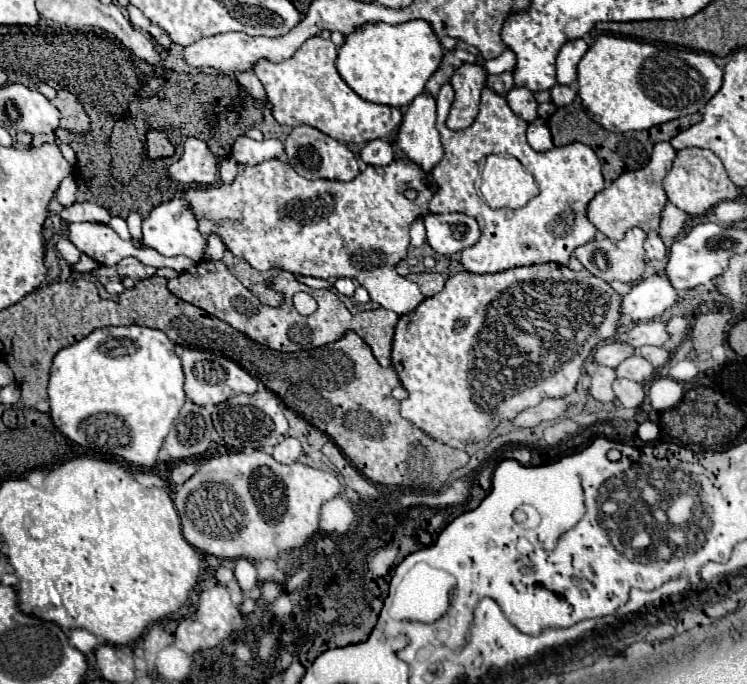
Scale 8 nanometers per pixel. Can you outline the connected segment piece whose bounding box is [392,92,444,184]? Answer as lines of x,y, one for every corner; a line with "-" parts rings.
422,92
408,106
408,112
404,114
402,124
400,124
400,128
398,128
396,136
394,136
394,142
392,142
392,146
402,150
410,160
418,162
426,170
426,176
428,176
430,184
434,184
434,180
430,176
430,168
436,166
442,160
442,154
444,154
442,152
442,144
440,144
440,136
438,136
438,130
436,130
434,122
436,122
436,98
430,96
428,92

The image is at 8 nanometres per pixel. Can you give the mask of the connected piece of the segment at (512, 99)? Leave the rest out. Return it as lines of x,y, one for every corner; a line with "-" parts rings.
514,86
506,96
508,100
508,106
512,108
512,112
516,112
516,116
520,116
522,120
526,122
532,122
538,114
536,114
536,108
538,108
538,102
534,100
534,94
524,88
524,86

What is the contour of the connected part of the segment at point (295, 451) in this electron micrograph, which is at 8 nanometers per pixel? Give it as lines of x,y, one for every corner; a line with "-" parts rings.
288,436
280,444
274,446
272,456
280,464
292,464
292,462
296,462
302,456
302,446
300,446
300,442
296,438

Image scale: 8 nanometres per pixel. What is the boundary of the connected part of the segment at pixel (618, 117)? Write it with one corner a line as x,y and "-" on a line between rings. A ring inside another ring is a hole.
598,36
596,42
586,50
578,64
578,96
588,116
610,132
628,132
628,130
648,130
662,122
702,112
706,102
722,86
722,70
714,64
710,54
692,52
672,44
648,44
622,36

